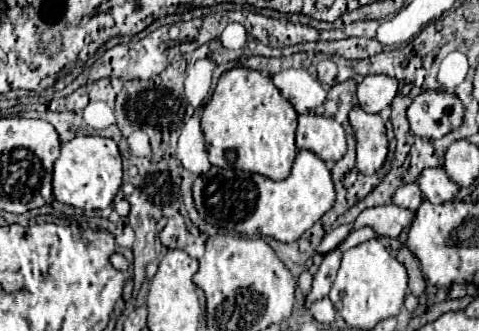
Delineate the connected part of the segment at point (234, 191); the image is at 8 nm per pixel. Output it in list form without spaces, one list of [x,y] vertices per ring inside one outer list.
[[[301,149],[291,175],[283,181],[273,181],[269,177],[237,169],[211,167],[205,175],[197,177],[193,185],[193,199],[199,215],[215,227],[247,237],[261,235],[273,237],[281,243],[293,243],[333,207],[335,187],[325,161],[313,155],[313,151]]]

